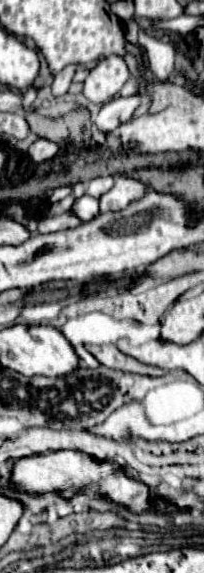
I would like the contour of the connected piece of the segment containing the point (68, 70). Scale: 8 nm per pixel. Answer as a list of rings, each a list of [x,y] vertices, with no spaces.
[[[69,64],[69,66],[65,66],[65,68],[55,76],[55,80],[53,80],[53,84],[51,84],[55,96],[61,96],[61,94],[65,94],[65,92],[69,90],[71,80],[73,80],[73,76],[75,76],[77,70],[79,70],[79,64]]]

